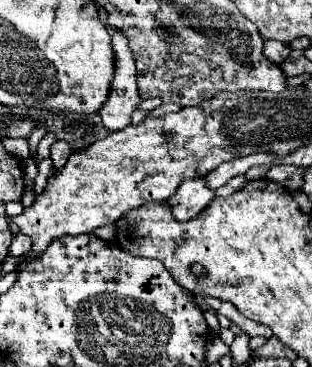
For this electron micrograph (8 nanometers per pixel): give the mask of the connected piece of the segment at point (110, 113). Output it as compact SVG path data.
M113 32L113 48L115 48L115 58L117 58L117 70L115 70L109 100L99 112L103 126L111 132L129 126L131 112L141 102L137 86L135 86L135 62L123 34Z

